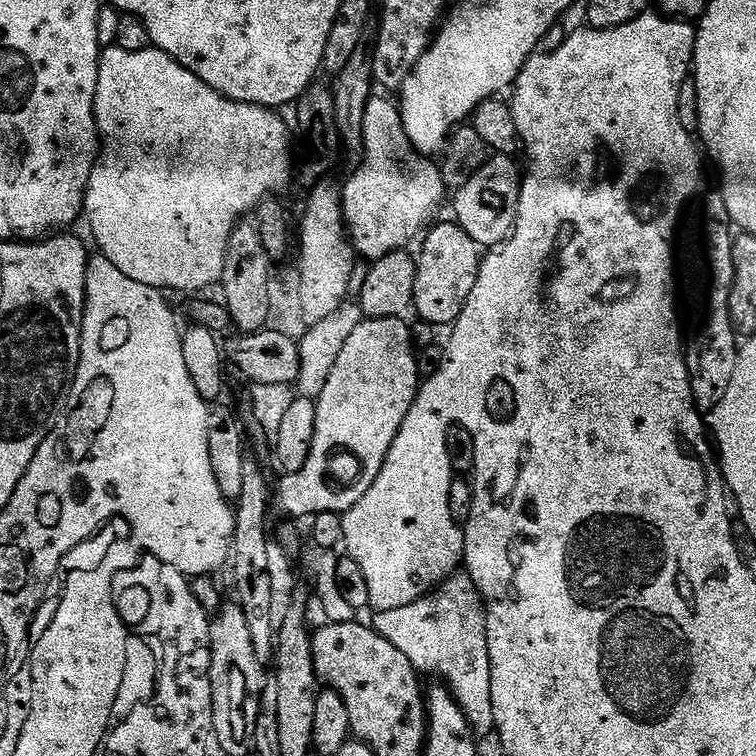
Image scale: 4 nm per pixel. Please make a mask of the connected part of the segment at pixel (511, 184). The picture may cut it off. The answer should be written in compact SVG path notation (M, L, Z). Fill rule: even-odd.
M501 154L493 155L477 170L474 178L470 178L470 182L466 182L455 193L455 223L459 224L462 230L466 230L466 234L470 234L470 238L474 238L474 242L480 245L481 249L492 250L497 246L503 245L511 237L515 229L516 211L520 205L520 185L522 183L522 168L520 172L519 166L515 163L517 161L511 156Z

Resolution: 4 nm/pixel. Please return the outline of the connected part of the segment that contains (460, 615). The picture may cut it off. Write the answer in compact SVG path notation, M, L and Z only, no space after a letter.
M457 571L435 592L410 606L376 612L374 627L378 635L410 658L417 673L437 676L440 679L437 681L446 685L477 737L493 735L496 723L492 705L492 659L488 649L490 625L484 599L467 571Z

